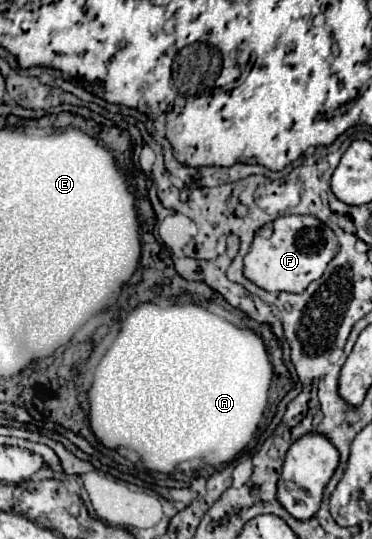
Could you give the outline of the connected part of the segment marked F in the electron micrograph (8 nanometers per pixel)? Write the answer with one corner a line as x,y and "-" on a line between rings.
282,216
262,226
244,258
244,276
266,292
304,292
338,254
334,232
316,216

